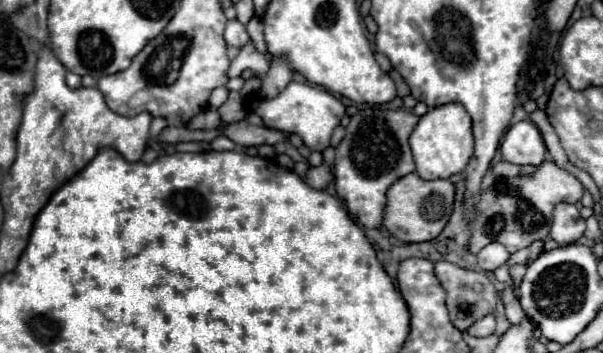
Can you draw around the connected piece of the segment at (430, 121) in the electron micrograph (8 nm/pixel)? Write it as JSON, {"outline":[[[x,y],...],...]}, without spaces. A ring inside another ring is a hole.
{"outline":[[[447,103],[441,107],[433,107],[419,119],[415,131],[409,137],[409,145],[415,157],[419,177],[449,179],[451,175],[461,173],[473,155],[471,117],[461,103]]]}

